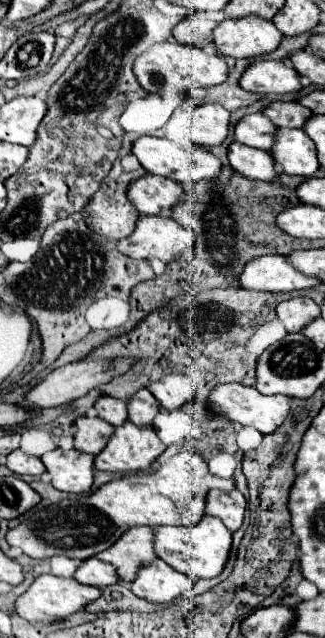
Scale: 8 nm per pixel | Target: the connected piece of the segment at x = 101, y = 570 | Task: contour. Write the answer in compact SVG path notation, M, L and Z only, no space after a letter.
M97 557L83 561L83 565L75 573L75 579L81 581L83 585L93 585L93 587L99 587L99 589L119 583L119 575L117 575L115 567L99 561Z

